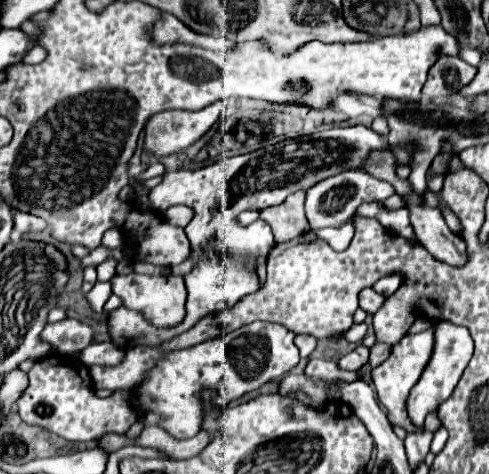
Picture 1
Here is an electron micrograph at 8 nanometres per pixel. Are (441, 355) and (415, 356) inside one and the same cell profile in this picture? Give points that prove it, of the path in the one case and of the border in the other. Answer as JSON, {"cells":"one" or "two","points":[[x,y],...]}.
{"cells":"two","points":[[423,427],[415,425],[413,420],[410,420],[407,401],[409,400],[412,388],[416,385],[424,368],[430,361],[434,347],[433,326]]}

